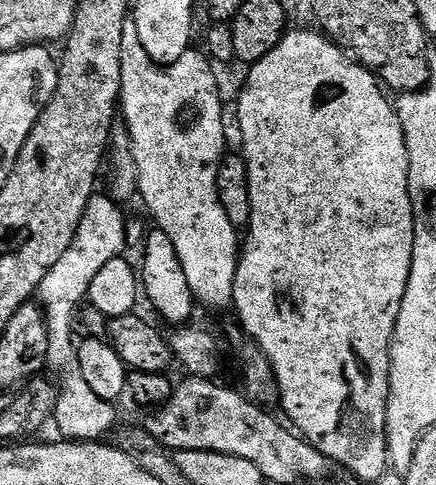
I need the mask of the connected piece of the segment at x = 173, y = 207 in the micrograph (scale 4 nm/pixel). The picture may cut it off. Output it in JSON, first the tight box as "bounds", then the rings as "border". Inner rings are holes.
{"bounds":[120,16,240,308],"border":[[[129,16],[126,28],[122,28],[122,88],[120,106],[122,118],[131,140],[131,154],[137,168],[138,194],[143,198],[147,210],[156,220],[157,229],[166,232],[174,243],[175,251],[182,260],[187,283],[197,303],[210,308],[228,308],[232,303],[234,280],[236,279],[240,255],[240,235],[237,227],[226,217],[217,190],[217,172],[221,160],[227,153],[222,125],[222,102],[218,86],[211,71],[211,61],[207,53],[189,49],[182,67],[173,64],[162,66],[155,62],[142,48],[138,40],[138,24]],[[197,102],[198,114],[194,126],[186,128],[180,122],[180,113],[187,106]]]}

